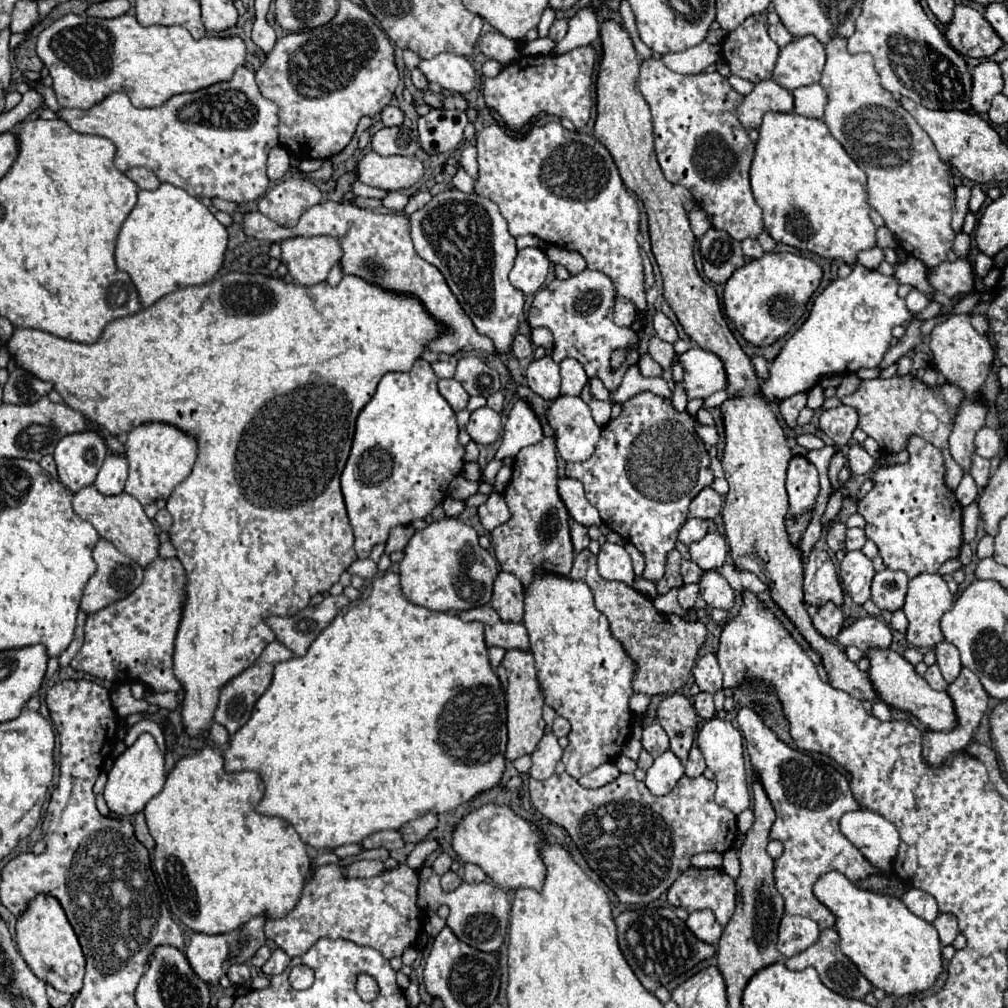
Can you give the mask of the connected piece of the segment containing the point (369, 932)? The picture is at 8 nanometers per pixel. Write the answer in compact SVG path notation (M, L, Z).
M338 864L318 866L314 868L314 878L304 886L302 898L296 904L296 908L288 912L284 918L268 920L264 926L264 932L266 932L266 938L274 940L276 946L282 948L290 958L302 956L320 938L332 938L332 940L346 938L356 944L370 946L390 960L390 958L402 956L404 950L414 946L420 936L424 912L418 908L416 900L418 900L418 872L408 868L406 864L398 864L392 870L384 870L374 878L344 878L342 868Z

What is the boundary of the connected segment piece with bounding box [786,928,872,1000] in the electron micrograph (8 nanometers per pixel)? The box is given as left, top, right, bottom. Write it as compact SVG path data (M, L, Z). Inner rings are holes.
M826 928L820 932L820 938L816 944L812 944L810 948L806 948L804 952L792 956L786 960L786 966L790 970L802 970L804 966L814 966L820 974L820 980L824 986L828 986L830 990L842 994L842 996L848 996L848 998L858 998L862 1000L870 990L872 990L872 984L860 974L860 970L842 954L840 946L838 946L838 932L834 928Z

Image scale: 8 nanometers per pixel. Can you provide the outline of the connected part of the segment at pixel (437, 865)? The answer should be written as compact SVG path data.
M440 854L440 856L434 860L432 870L434 870L438 876L442 876L442 874L446 874L446 872L450 870L450 864L452 864L452 858L450 858L448 854Z

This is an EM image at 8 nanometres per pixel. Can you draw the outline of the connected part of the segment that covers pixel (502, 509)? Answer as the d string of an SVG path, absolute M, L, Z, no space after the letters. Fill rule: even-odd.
M492 492L490 498L478 508L478 516L482 526L492 532L496 526L510 520L510 508L506 506L506 500L502 498L502 494Z

